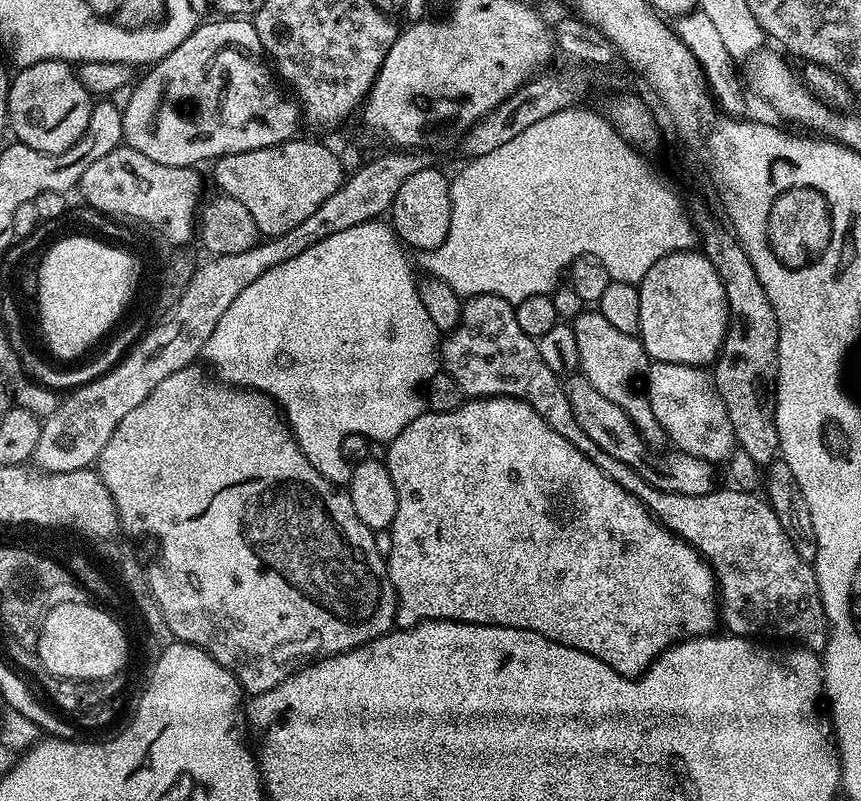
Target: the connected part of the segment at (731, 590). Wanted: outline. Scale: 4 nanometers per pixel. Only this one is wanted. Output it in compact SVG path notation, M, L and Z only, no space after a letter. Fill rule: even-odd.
M482 294L481 296L469 296L463 301L461 320L457 328L447 333L442 340L442 368L449 372L462 386L465 397L483 398L485 396L512 396L515 400L525 400L535 412L545 420L566 442L578 446L602 474L606 474L622 490L626 490L634 498L643 502L645 508L668 528L675 536L680 536L690 547L695 548L712 567L712 573L716 576L718 589L718 616L725 624L727 631L733 636L746 636L749 638L768 638L764 636L777 636L780 642L792 642L797 636L799 643L805 648L817 654L823 653L828 645L828 619L824 617L822 598L816 581L816 569L811 563L798 558L798 550L794 550L794 542L782 530L782 522L778 522L778 514L768 504L763 495L756 492L740 492L737 488L727 486L717 487L715 492L698 494L674 494L666 490L658 490L642 478L626 462L618 462L614 454L606 454L602 446L598 446L586 435L586 430L578 426L574 418L574 410L570 410L570 398L565 381L542 362L540 345L533 337L528 336L518 326L516 309L511 300L495 296L494 294Z

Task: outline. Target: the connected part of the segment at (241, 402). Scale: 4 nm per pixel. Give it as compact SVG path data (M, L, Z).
M200 366L183 368L170 374L166 382L158 382L158 386L150 390L146 402L142 402L142 406L134 406L134 410L130 410L130 414L118 422L114 434L110 434L110 440L102 450L98 471L116 504L120 528L136 536L153 536L160 543L160 557L156 564L146 568L146 583L173 637L179 643L193 644L217 660L228 673L236 677L241 689L249 697L254 697L266 690L274 690L274 686L285 680L290 675L287 664L295 665L305 658L337 656L339 652L349 652L393 631L396 624L396 591L390 582L385 553L376 545L377 533L368 528L366 522L358 518L358 514L354 514L354 506L347 491L330 483L322 472L310 466L276 401L265 392L257 392L254 388L238 388L205 372Z

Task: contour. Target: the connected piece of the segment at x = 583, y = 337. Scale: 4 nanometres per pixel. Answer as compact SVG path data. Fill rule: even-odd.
M599 310L582 313L577 320L571 321L571 326L574 339L578 342L580 372L584 379L590 382L590 386L594 386L594 390L601 392L602 398L610 398L614 406L622 406L622 410L626 410L630 422L634 422L637 434L648 443L649 448L663 449L669 439L658 418L654 418L654 410L650 410L644 389L650 363L644 345L637 337L622 334L622 330L617 330L610 322L606 322Z

